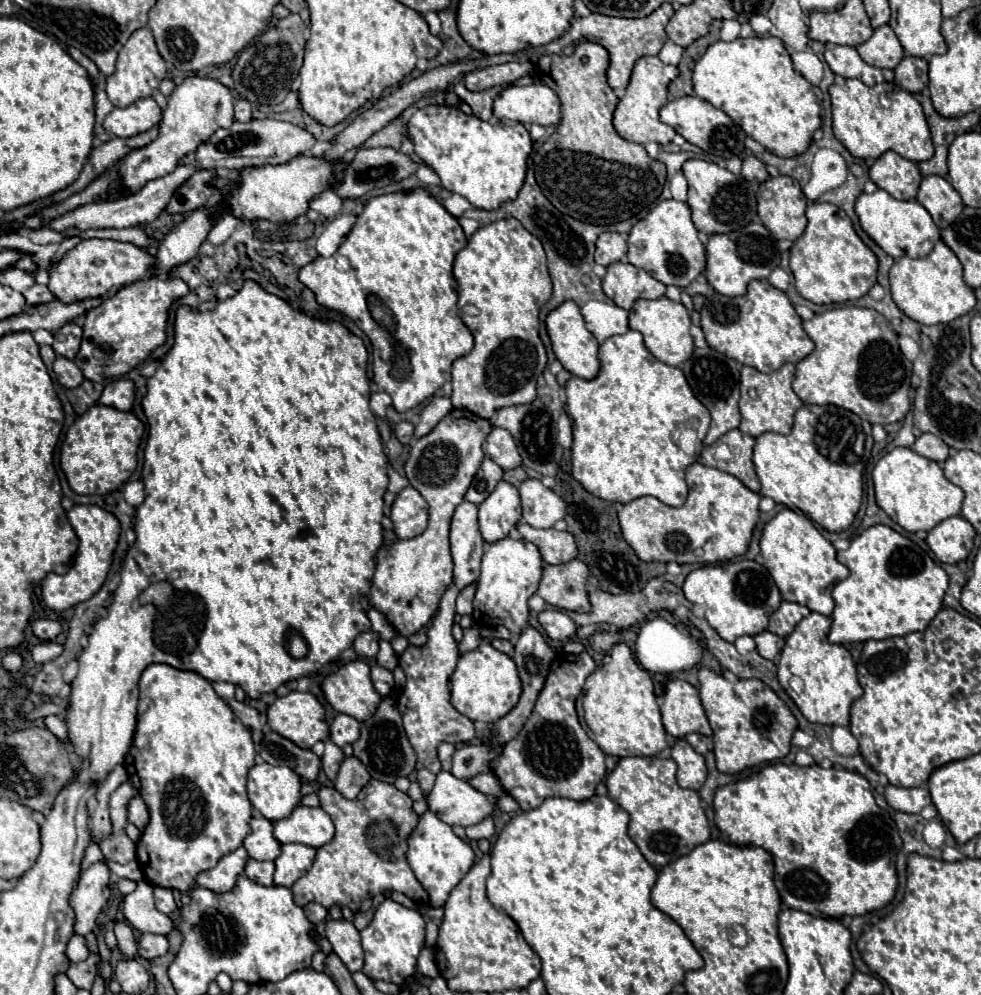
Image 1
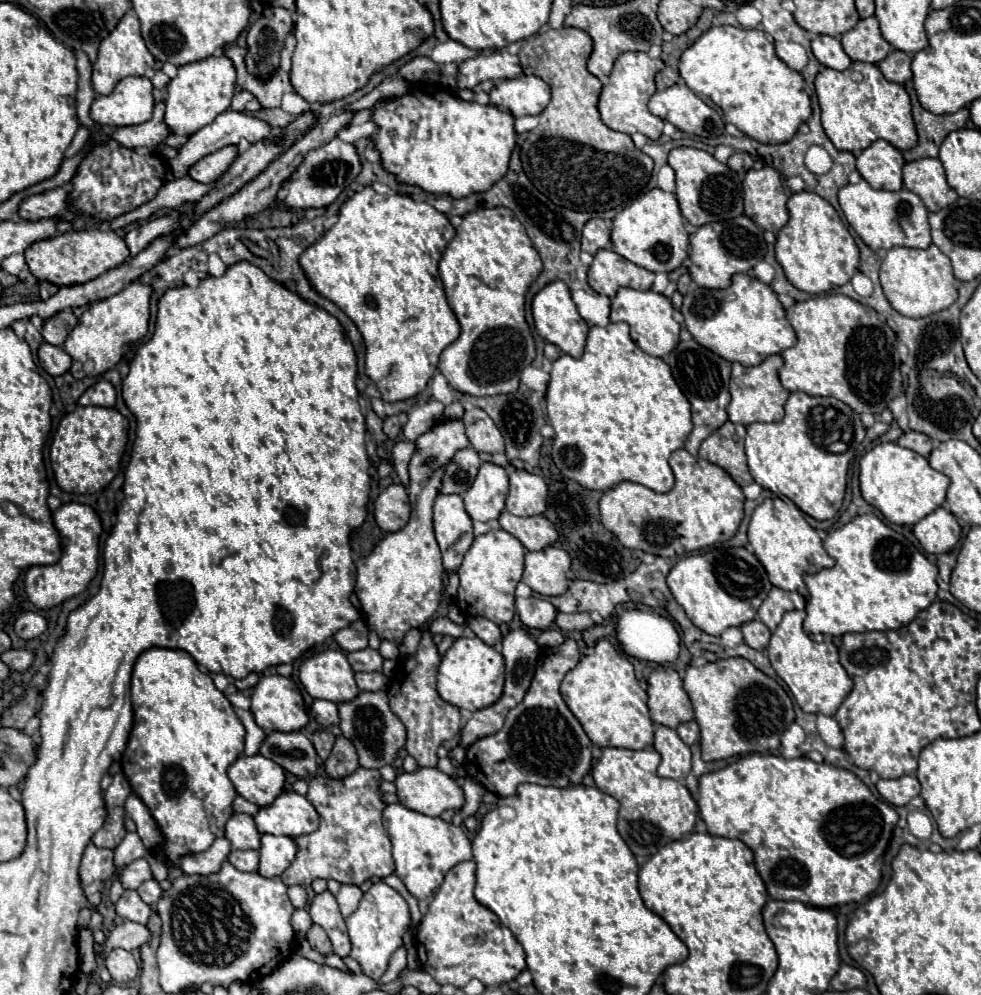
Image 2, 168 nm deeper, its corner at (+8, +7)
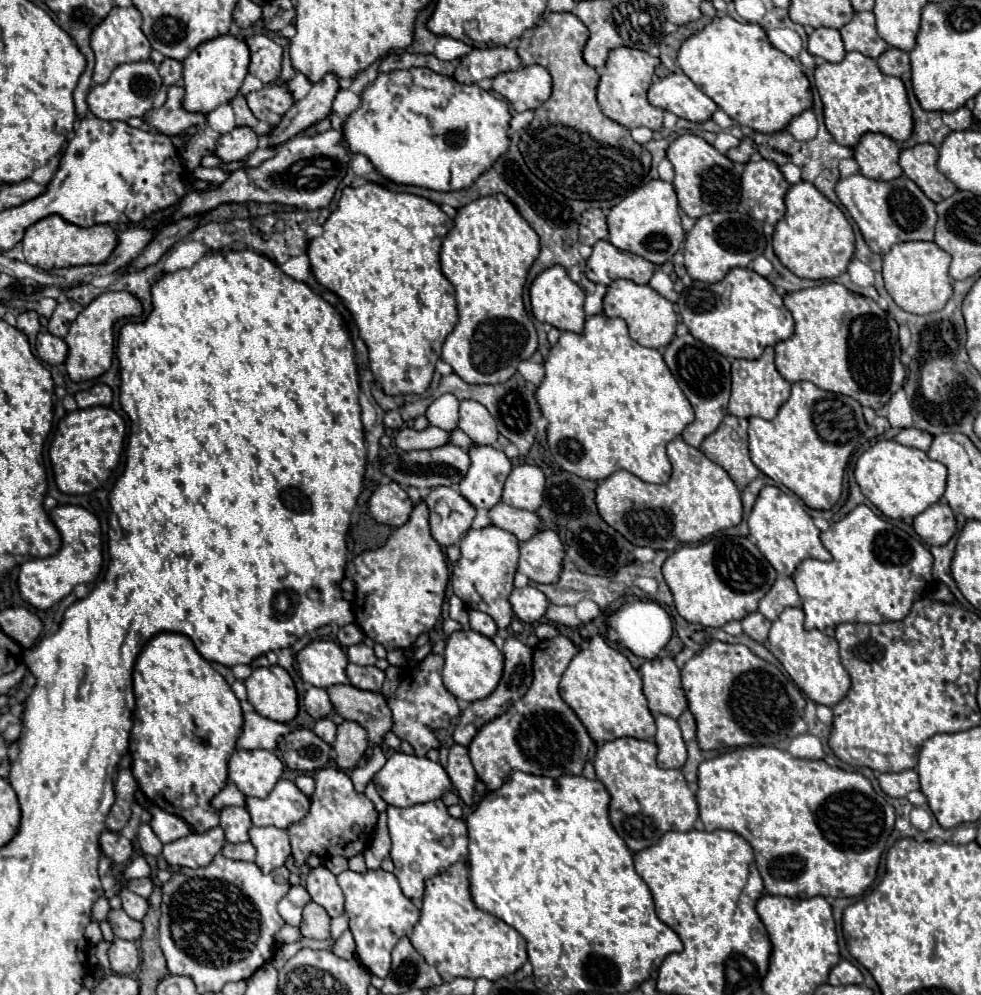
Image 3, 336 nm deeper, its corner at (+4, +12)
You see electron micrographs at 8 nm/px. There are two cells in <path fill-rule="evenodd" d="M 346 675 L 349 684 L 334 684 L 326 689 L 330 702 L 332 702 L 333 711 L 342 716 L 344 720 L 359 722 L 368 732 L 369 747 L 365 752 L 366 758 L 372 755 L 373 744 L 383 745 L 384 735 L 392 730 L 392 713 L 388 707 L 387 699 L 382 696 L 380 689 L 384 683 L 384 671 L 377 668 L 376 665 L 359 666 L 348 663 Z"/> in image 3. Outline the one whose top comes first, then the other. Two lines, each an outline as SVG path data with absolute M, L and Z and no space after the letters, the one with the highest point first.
M352 663L347 664L346 675L351 686L359 690L379 693L385 677L384 671L376 665L359 666Z
M334 684L326 689L333 711L344 720L359 722L368 732L366 758L372 755L373 744L383 745L384 735L392 730L392 713L387 699L379 692L359 690L350 684Z

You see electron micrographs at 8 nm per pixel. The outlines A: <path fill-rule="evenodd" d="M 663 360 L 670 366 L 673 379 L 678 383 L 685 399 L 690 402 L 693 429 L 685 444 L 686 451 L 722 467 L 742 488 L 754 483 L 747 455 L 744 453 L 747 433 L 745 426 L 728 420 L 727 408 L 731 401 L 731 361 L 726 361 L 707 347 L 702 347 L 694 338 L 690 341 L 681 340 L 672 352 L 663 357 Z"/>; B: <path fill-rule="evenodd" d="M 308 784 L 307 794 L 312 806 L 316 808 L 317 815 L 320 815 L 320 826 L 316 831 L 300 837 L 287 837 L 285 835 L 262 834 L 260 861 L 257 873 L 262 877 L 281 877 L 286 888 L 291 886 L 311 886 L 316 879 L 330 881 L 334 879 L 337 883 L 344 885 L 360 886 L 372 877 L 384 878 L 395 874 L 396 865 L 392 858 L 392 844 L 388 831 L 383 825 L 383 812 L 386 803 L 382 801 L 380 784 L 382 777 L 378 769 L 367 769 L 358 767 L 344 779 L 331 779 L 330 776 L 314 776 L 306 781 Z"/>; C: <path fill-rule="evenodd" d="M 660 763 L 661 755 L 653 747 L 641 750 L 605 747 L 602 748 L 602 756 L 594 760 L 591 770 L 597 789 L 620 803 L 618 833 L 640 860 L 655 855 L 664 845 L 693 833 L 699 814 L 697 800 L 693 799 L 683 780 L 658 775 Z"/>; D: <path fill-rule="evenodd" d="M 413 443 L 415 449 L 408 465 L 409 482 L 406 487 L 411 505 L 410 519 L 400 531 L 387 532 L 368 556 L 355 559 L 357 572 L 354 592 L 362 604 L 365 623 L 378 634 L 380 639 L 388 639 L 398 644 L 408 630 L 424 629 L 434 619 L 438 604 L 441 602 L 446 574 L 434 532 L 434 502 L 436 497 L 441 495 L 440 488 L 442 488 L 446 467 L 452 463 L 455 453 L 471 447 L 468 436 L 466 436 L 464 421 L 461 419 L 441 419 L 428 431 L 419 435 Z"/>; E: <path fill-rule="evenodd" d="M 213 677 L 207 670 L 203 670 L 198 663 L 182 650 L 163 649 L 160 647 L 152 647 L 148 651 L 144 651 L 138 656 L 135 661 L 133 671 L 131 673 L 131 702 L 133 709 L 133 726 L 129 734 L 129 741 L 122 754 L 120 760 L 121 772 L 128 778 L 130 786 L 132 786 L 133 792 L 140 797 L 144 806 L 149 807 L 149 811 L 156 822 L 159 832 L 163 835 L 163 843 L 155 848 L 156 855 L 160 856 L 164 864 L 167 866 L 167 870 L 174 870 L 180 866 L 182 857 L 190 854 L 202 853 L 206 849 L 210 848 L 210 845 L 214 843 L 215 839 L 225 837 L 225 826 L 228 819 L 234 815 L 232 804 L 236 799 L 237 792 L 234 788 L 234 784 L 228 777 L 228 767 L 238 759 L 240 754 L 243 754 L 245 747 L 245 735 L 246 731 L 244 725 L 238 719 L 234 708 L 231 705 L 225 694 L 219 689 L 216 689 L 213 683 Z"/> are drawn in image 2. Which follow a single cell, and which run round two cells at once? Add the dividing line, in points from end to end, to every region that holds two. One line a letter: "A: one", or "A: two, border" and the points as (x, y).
A: two, border (728, 420), (716, 428), (699, 445), (696, 452), (697, 455)
B: two, border (294, 838), (297, 852), (293, 861), (279, 876)
C: one
D: one
E: one

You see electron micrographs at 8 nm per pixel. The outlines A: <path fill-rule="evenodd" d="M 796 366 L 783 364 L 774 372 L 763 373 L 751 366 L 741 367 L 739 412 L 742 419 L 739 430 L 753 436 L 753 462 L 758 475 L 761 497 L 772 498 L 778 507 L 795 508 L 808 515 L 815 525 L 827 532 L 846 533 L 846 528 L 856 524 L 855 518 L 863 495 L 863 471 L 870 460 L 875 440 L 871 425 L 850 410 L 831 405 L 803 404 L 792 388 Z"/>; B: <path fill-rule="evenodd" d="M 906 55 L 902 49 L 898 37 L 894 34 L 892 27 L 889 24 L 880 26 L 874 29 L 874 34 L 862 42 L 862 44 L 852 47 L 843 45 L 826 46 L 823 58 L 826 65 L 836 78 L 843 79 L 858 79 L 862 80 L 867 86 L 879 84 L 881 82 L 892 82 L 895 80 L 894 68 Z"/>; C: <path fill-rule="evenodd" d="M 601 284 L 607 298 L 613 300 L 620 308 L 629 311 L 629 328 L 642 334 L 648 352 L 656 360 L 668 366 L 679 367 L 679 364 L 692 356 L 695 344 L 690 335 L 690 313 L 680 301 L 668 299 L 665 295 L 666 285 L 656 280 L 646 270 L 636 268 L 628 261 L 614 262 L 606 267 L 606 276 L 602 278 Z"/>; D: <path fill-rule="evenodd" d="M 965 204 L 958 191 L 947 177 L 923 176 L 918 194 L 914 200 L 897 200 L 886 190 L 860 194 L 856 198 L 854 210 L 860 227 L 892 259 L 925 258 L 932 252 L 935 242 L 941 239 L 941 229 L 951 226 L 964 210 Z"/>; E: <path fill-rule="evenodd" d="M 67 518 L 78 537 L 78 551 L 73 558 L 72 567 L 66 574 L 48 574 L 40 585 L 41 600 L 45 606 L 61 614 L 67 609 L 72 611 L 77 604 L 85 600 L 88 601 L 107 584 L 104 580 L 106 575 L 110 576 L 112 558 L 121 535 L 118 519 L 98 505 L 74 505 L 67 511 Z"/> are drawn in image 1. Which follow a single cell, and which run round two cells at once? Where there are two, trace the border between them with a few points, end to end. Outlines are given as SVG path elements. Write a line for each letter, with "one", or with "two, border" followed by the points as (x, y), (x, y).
A: two, border (803, 404), (793, 415), (792, 426), (788, 433), (764, 431), (755, 439)
B: two, border (855, 47), (857, 53), (866, 62), (877, 67), (889, 68), (893, 71)
C: two, border (665, 295), (654, 299), (640, 297), (628, 310)
D: two, border (914, 199), (929, 214), (941, 228)
E: one

